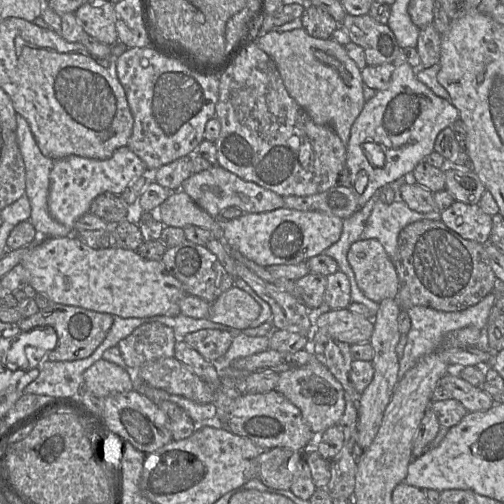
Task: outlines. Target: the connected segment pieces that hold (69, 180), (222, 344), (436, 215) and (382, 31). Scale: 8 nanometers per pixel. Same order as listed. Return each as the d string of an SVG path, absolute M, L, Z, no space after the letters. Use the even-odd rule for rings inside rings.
M128 146L116 149L107 160L83 158L76 155L54 160L54 166L50 172L49 213L57 222L74 229L75 222L82 215L90 212L91 203L98 195L110 192L119 196L146 171L145 163Z
M202 329L187 334L184 341L202 357L216 362L224 356L232 344L234 336L225 330Z
M398 198L391 204L385 204L378 199L360 235L360 240L378 240L393 262L401 230L419 220L441 220L440 213L438 210L418 213Z
M346 14L339 26L345 29L351 42L363 48L368 66L390 64L401 50L391 29L367 14Z

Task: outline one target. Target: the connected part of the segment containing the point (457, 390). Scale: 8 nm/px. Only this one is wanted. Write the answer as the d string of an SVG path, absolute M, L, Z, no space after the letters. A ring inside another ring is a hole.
M455 370L444 375L439 381L439 386L446 389L451 398L458 400L467 412L487 411L494 405L487 392L463 380Z

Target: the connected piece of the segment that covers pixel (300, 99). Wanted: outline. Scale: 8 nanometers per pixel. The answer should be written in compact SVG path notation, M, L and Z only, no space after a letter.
M304 28L283 33L269 31L262 34L256 44L273 59L287 92L312 121L334 130L347 146L352 125L366 101L361 69L347 55L344 46L332 38L314 38Z

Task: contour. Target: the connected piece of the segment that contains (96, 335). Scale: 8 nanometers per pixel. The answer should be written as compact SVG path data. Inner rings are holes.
M52 303L31 317L23 318L18 327L21 331L30 331L40 327L52 327L57 334L57 345L51 350L47 359L51 361L74 361L91 356L104 341L114 317L111 314L99 313L85 308Z

